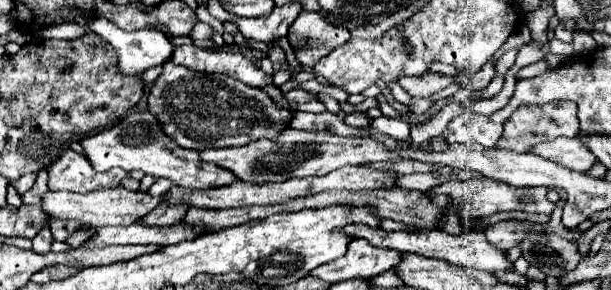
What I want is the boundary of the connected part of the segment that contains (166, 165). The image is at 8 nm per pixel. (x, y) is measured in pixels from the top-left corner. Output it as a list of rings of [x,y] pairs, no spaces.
[[[131,112],[121,122],[113,124],[111,128],[105,128],[103,132],[81,138],[79,144],[83,146],[83,156],[89,160],[89,164],[97,172],[107,172],[109,168],[115,168],[115,166],[127,172],[143,170],[145,174],[151,174],[155,178],[169,178],[173,184],[185,186],[185,188],[217,188],[237,180],[233,178],[229,170],[221,170],[219,166],[203,162],[197,150],[185,150],[177,146],[163,132],[157,118],[149,112]]]

